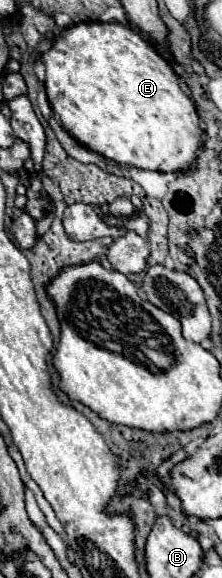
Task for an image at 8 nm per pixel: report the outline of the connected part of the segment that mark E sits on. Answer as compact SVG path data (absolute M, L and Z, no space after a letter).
M91 22L75 24L59 32L51 50L41 54L45 64L45 88L47 98L65 126L65 130L77 138L89 150L139 170L157 172L189 172L203 148L203 130L193 100L181 90L179 78L171 64L157 54L147 40L123 24Z

